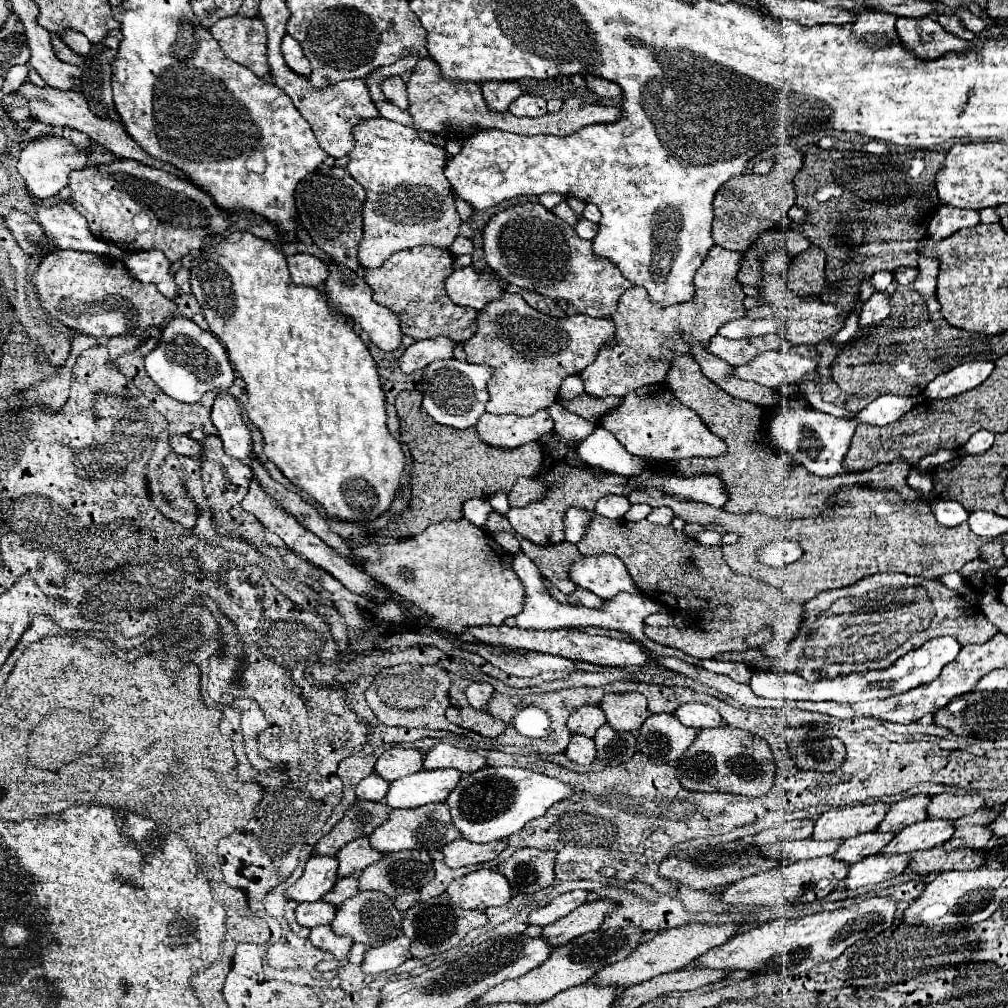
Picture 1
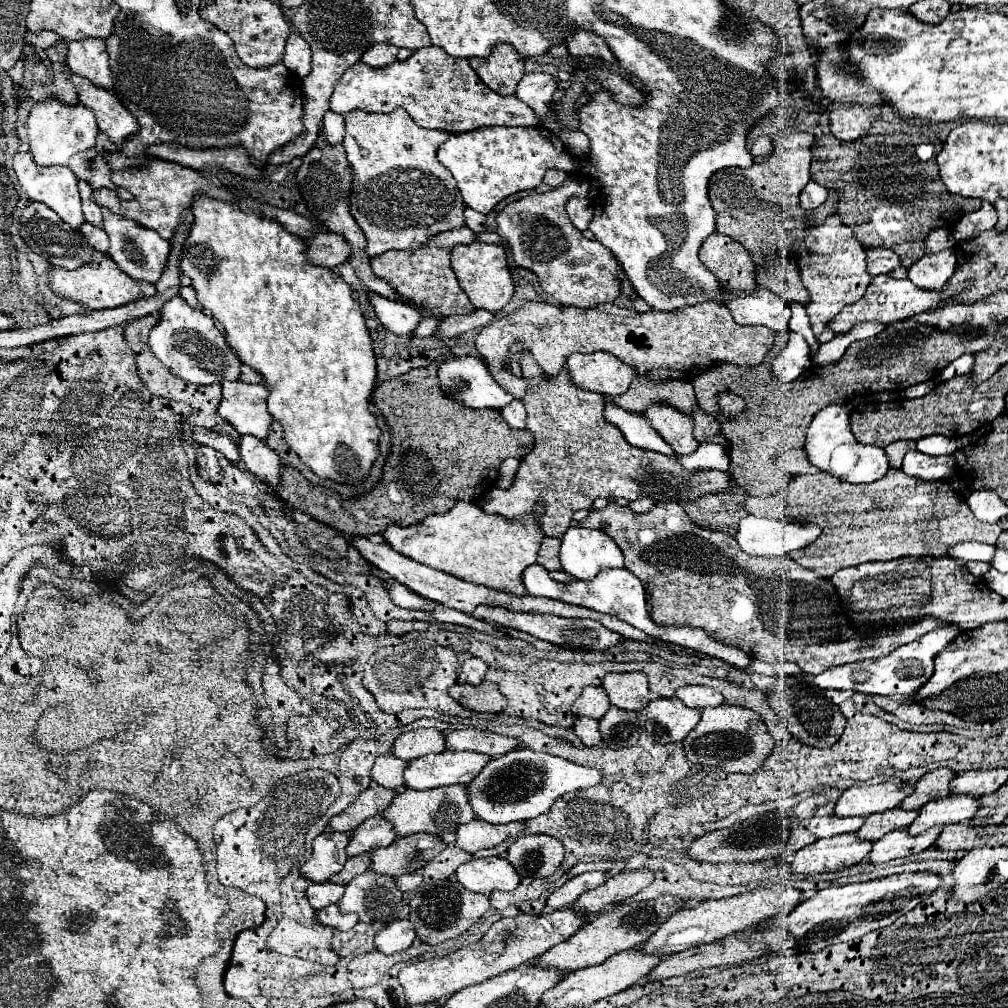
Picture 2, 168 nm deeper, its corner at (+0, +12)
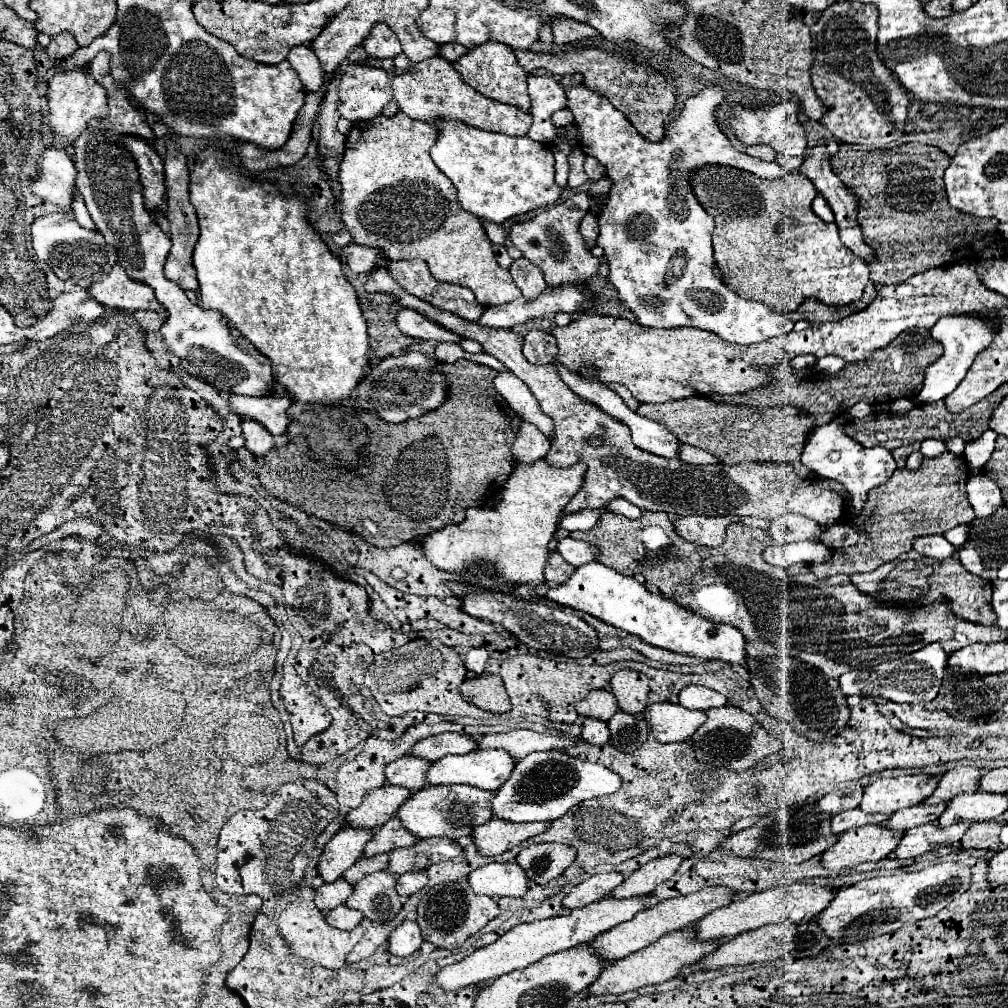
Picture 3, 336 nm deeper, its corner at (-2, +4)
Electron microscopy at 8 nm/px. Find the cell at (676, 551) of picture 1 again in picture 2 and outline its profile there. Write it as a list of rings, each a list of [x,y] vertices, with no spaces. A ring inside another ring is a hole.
[[[610,502],[602,510],[592,510],[590,516],[580,522],[580,526],[602,530],[620,546],[620,550],[624,552],[626,570],[638,576],[644,588],[650,592],[654,622],[662,626],[702,628],[724,644],[736,644],[736,648],[762,662],[790,660],[796,662],[808,674],[820,674],[838,664],[888,654],[890,650],[896,650],[916,640],[918,636],[946,624],[936,618],[924,618],[916,624],[906,624],[902,628],[888,628],[886,632],[878,632],[878,636],[858,634],[852,622],[846,618],[844,610],[840,608],[834,586],[826,578],[820,578],[812,570],[798,566],[790,556],[762,558],[742,552],[738,542],[728,532],[696,526],[688,518],[684,508],[676,502],[658,502],[646,514],[636,514],[630,508]]]

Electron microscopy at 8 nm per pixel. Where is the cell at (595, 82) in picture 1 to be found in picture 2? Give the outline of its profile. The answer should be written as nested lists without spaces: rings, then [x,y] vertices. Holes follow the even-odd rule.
[[[578,30],[574,36],[570,36],[566,40],[568,52],[574,58],[582,58],[582,56],[600,56],[606,64],[614,64],[614,54],[610,52],[610,48],[604,44],[604,40],[592,32],[584,32]]]

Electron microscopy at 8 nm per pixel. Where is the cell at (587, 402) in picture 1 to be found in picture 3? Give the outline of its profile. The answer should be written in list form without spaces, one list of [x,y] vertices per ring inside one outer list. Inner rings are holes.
[[[692,396],[692,398],[664,402],[664,404],[640,404],[638,414],[664,424],[684,444],[708,450],[710,454],[720,456],[722,462],[726,464],[742,464],[748,460],[790,462],[800,476],[812,474],[800,462],[806,436],[812,430],[812,418],[802,410],[796,410],[796,406],[780,406],[780,408],[732,406],[702,396]]]

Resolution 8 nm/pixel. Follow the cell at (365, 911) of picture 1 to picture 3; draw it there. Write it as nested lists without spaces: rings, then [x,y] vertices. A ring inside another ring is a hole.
[[[382,870],[364,876],[354,886],[346,906],[360,910],[372,922],[386,922],[394,918],[402,908],[402,898],[396,892],[396,874]]]

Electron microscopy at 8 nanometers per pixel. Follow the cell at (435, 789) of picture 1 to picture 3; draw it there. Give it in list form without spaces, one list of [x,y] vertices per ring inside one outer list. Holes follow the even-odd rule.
[[[488,748],[488,750],[474,750],[462,756],[444,756],[430,766],[426,778],[430,784],[470,784],[482,790],[496,790],[500,788],[500,784],[504,784],[504,780],[508,780],[514,766],[516,760],[508,752]]]

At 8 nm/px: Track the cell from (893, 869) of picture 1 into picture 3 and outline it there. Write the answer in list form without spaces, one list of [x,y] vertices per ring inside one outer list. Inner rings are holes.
[[[930,822],[924,826],[916,826],[904,834],[898,848],[894,850],[896,858],[914,858],[930,850],[938,850],[942,846],[954,846],[962,840],[970,822],[960,822],[952,826],[938,826],[938,822]]]

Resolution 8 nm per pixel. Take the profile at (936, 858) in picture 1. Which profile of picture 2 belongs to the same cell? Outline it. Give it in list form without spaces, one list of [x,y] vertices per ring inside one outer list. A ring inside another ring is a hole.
[[[950,824],[950,826],[942,828],[938,842],[934,842],[934,848],[938,848],[938,850],[966,850],[966,848],[986,844],[986,842],[972,844],[972,838],[982,838],[982,834],[978,836],[978,828],[964,826],[964,824]]]

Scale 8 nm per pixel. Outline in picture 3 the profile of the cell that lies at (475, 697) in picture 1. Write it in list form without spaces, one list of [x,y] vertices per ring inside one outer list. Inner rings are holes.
[[[470,648],[468,654],[466,654],[466,658],[464,658],[464,664],[466,664],[468,670],[472,670],[474,674],[480,676],[480,674],[484,672],[484,664],[486,664],[486,660],[488,660],[488,652],[486,652],[486,648]]]

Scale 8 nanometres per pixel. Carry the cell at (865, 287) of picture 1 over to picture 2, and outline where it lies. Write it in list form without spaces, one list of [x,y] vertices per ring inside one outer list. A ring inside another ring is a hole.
[[[796,132],[788,136],[774,136],[774,154],[760,162],[752,164],[750,168],[726,168],[718,170],[708,184],[710,202],[716,210],[716,232],[726,234],[738,240],[750,254],[764,254],[766,250],[784,250],[798,258],[798,268],[801,270],[801,281],[810,292],[810,302],[804,306],[806,314],[812,324],[814,336],[822,334],[826,324],[836,316],[846,304],[854,304],[866,292],[872,276],[866,270],[866,250],[858,244],[852,230],[840,222],[838,216],[828,218],[820,226],[804,224],[806,212],[798,206],[798,196],[802,188],[810,182],[810,160],[812,160],[812,142],[814,134],[810,132]]]

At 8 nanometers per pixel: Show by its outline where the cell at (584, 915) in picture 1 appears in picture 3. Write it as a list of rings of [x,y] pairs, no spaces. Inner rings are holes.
[[[666,854],[666,856],[654,858],[648,864],[640,866],[636,872],[632,872],[620,886],[614,888],[610,896],[612,898],[632,898],[640,894],[650,894],[654,892],[658,884],[662,884],[676,872],[680,862],[682,862],[682,856],[678,854]]]

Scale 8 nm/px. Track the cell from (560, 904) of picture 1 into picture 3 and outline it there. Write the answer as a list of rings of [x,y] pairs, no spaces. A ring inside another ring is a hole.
[[[602,872],[602,874],[594,874],[588,880],[584,880],[582,884],[574,886],[570,894],[566,894],[564,898],[564,906],[566,908],[582,908],[588,906],[600,898],[606,898],[618,884],[624,882],[624,874],[620,872]]]

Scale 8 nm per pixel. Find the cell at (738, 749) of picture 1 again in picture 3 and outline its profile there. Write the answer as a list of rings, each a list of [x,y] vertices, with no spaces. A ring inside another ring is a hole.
[[[738,706],[710,708],[706,714],[708,714],[706,724],[700,726],[694,732],[694,736],[690,738],[692,748],[696,752],[696,758],[700,762],[708,762],[708,764],[714,764],[720,768],[742,772],[742,770],[752,768],[760,758],[782,750],[782,742],[778,738],[770,736],[752,714],[744,712]]]

